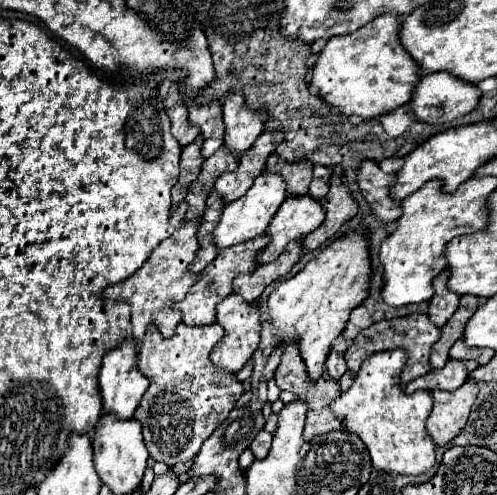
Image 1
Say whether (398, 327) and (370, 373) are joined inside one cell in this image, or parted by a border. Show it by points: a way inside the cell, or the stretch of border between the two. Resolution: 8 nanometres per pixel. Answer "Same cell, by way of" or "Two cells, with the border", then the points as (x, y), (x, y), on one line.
Two cells, with the border (353, 376), (358, 374), (361, 364), (369, 356), (385, 350), (401, 349), (407, 355), (405, 367), (400, 375), (400, 385), (403, 388)

